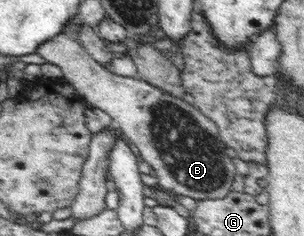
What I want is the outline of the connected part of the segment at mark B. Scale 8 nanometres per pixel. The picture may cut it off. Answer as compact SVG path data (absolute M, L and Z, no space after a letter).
M66 32L57 34L53 39L41 44L37 52L46 62L61 68L65 78L72 87L83 96L88 106L103 110L113 119L112 125L125 133L133 142L133 149L142 156L155 170L159 182L157 187L166 192L174 192L182 196L190 196L195 200L225 198L232 191L235 165L227 153L226 144L219 136L218 125L210 120L193 104L183 98L176 97L136 77L117 76L109 72L107 67L97 62L81 43Z

